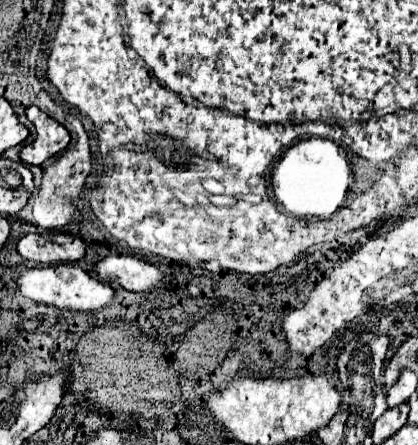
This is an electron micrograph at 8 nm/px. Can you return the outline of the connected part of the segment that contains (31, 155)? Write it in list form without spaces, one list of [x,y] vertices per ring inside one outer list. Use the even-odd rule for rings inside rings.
[[[29,106],[25,110],[25,114],[33,122],[37,136],[33,142],[29,142],[27,146],[21,148],[19,158],[23,164],[35,164],[37,166],[37,164],[53,158],[55,154],[59,154],[61,150],[67,148],[71,136],[65,130],[65,126],[61,126],[59,122],[49,118],[37,106]]]

